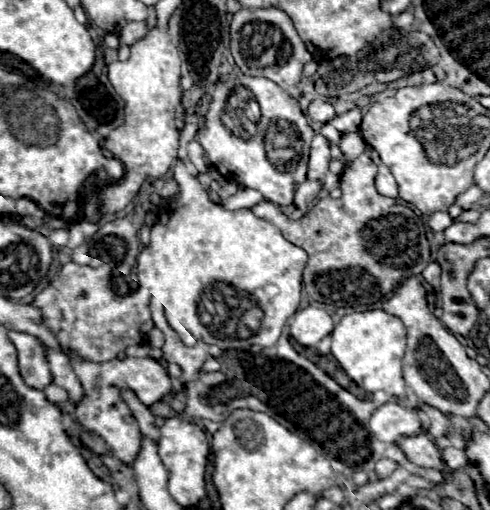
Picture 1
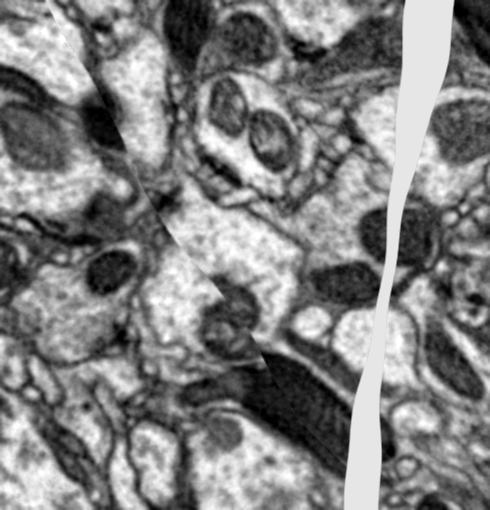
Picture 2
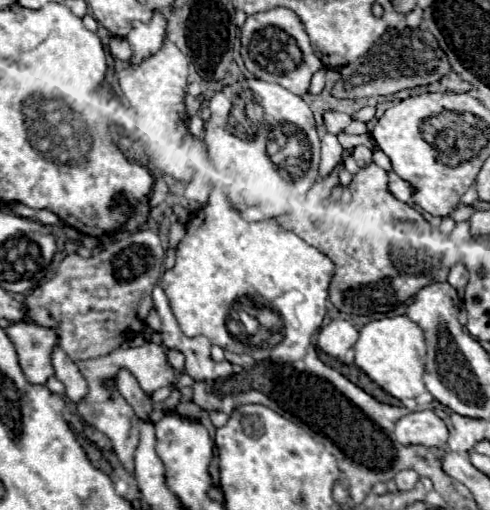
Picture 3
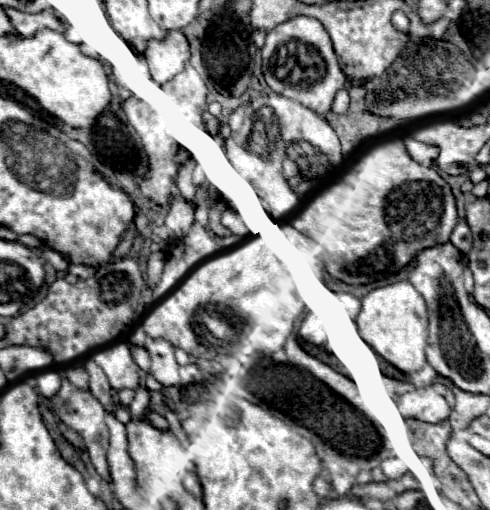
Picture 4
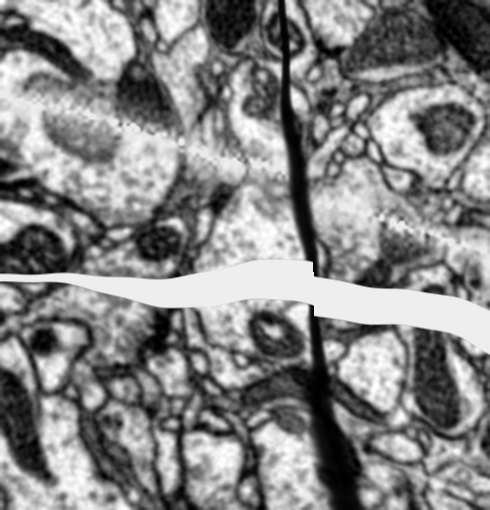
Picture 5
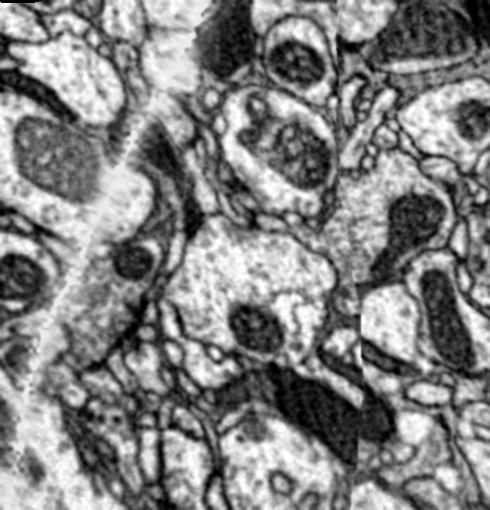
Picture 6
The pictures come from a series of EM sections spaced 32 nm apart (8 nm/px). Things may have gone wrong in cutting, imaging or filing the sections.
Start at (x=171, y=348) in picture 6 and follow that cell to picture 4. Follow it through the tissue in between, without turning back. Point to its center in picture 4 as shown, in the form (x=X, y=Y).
(x=141, y=356)

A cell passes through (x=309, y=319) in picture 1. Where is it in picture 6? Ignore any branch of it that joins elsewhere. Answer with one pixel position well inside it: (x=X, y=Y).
(x=342, y=339)

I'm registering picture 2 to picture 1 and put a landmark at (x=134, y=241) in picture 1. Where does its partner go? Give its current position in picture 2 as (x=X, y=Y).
(x=138, y=260)

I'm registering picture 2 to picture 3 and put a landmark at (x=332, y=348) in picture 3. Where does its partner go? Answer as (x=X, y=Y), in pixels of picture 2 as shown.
(x=308, y=333)

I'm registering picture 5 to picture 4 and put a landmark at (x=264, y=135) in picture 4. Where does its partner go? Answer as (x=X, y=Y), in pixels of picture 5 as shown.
(x=263, y=97)

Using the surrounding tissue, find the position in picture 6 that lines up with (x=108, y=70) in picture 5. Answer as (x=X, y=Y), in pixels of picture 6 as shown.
(x=93, y=114)

